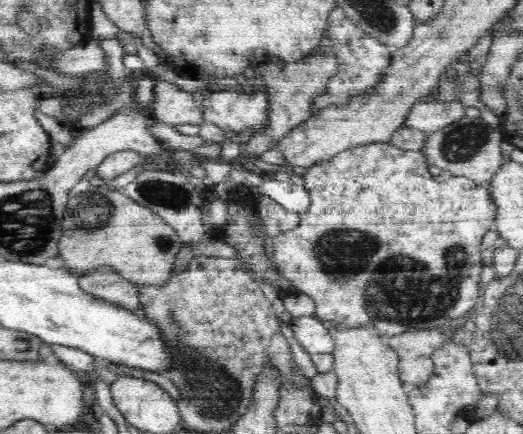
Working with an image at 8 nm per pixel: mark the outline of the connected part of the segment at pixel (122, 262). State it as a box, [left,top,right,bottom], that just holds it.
[57,184,184,287]

